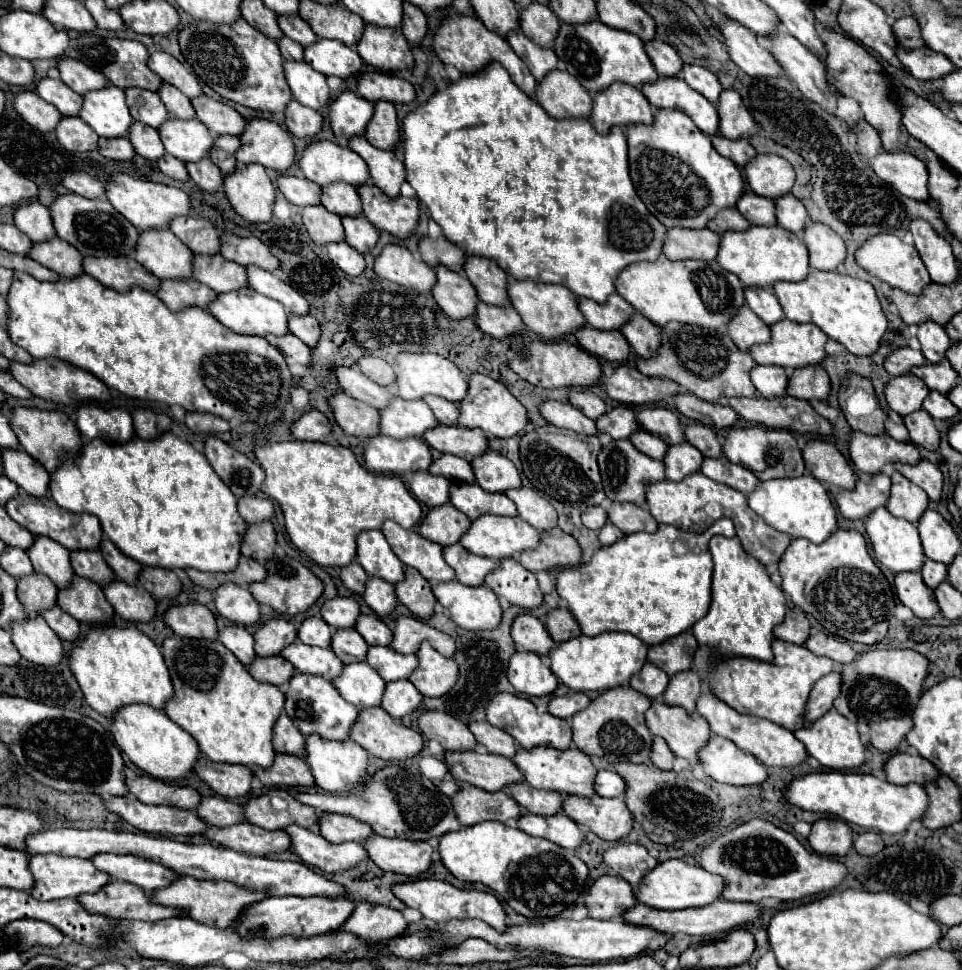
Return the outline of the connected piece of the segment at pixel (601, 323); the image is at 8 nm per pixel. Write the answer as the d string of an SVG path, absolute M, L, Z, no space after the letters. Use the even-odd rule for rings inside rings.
M621 296L609 298L605 306L589 302L587 298L579 298L579 302L587 322L597 330L621 330L635 314L633 306L629 306L629 302L625 302Z

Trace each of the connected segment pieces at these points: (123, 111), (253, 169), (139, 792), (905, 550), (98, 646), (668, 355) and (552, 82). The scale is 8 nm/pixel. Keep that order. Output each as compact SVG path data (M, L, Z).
M107 86L105 90L83 96L83 110L79 118L87 122L103 138L121 138L129 134L133 124L131 112L125 104L125 90Z
M247 164L243 170L237 168L233 174L225 176L225 194L239 216L243 216L251 224L263 224L273 218L273 202L275 202L275 186L267 176L267 170L261 164Z
M141 776L137 780L127 780L129 792L145 804L165 804L183 810L197 810L201 804L201 794L189 786L179 786L163 780L155 780L149 776Z
M877 508L867 520L865 520L865 528L869 534L869 540L873 544L873 552L875 558L889 570L893 570L895 574L901 572L921 572L923 562L925 562L925 552L923 552L923 544L921 544L921 536L915 524L895 518L887 512L887 508Z
M99 626L91 628L71 652L69 666L85 694L87 704L99 714L113 718L115 712L129 704L147 704L163 710L175 698L173 682L161 650L135 626Z
M669 322L663 326L663 348L657 358L639 360L637 368L653 378L667 378L689 390L701 400L721 402L723 398L757 394L749 372L755 366L751 354L741 352L725 330L701 330L699 326L681 326L679 322Z
M555 70L545 78L545 82L539 82L537 86L537 102L545 108L545 112L553 118L591 118L593 112L593 98L589 92L565 70Z

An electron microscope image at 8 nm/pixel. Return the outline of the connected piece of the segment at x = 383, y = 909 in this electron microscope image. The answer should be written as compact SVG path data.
M357 902L351 916L345 920L345 924L339 928L341 932L351 932L361 940L367 942L381 942L387 938L393 938L401 934L407 926L407 920L401 912L387 908L387 906L375 906L369 902Z

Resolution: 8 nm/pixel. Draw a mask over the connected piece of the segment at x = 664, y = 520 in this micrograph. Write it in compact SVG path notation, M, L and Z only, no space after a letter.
M701 472L691 474L681 482L665 480L665 482L659 482L659 484L655 482L647 486L647 506L659 524L671 524L671 526L677 526L679 530L687 530L695 534L705 532L707 524L713 524L719 518L731 518L745 552L751 554L755 560L759 560L767 568L773 568L779 564L781 556L785 554L787 546L793 540L789 534L777 532L767 522L763 522L763 518L749 508L747 496L743 492L733 490L731 486L713 482Z

